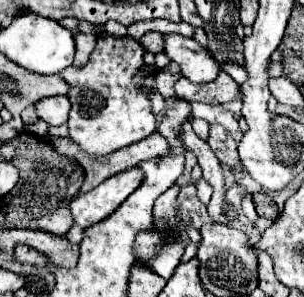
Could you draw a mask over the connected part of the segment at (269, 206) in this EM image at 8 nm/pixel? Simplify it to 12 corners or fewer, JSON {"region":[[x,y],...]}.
{"region":[[263,191],[255,193],[259,217],[277,219],[277,205]]}

